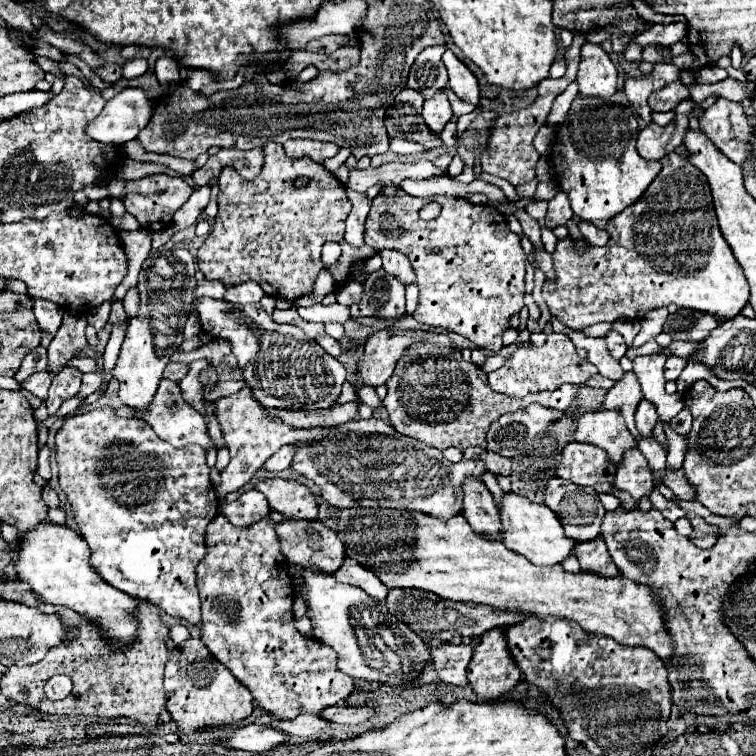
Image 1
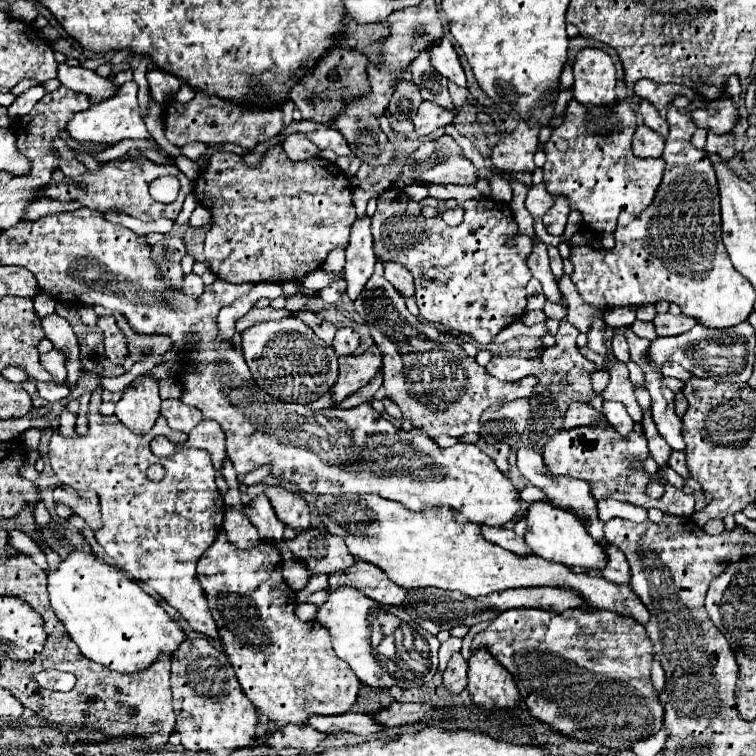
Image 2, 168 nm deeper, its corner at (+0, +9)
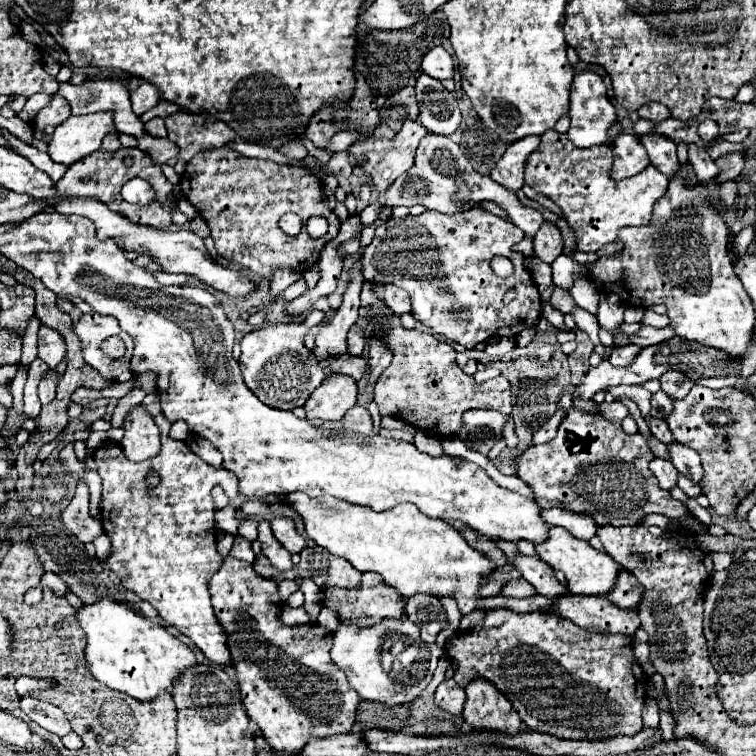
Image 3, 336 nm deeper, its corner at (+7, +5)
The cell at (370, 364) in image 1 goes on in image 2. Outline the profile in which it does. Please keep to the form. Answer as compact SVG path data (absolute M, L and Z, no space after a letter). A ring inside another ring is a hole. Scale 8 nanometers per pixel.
M372 345L362 355L346 355L340 357L340 375L334 391L334 401L340 403L348 395L356 393L360 387L364 387L380 369L382 369L382 351L378 345Z

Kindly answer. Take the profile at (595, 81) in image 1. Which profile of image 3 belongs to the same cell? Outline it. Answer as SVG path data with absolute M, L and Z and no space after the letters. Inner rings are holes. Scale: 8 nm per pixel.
M583 71L583 73L575 75L575 79L571 83L569 117L571 117L571 127L567 131L567 137L577 147L585 147L587 149L587 147L593 147L593 145L609 145L613 141L611 135L609 135L609 129L617 121L617 115L615 115L615 107L607 99L605 85L603 85L599 75L591 73L591 71Z

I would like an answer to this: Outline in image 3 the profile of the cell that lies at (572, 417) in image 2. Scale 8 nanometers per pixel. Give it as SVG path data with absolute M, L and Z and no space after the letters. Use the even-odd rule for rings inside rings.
M557 411L535 435L533 435L533 445L539 445L539 443L547 443L553 439L553 435L557 433L557 427L561 423L561 419L565 417L565 411Z

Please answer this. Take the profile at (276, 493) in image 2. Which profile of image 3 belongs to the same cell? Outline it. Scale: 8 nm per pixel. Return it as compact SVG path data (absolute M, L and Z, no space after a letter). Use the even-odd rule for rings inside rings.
M273 519L271 529L275 539L289 551L289 553L301 553L305 549L305 539L295 531L295 525L291 519Z

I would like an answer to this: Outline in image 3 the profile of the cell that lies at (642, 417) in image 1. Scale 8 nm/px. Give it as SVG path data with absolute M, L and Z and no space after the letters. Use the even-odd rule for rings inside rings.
M655 457L655 459L649 463L649 469L655 473L661 489L671 491L671 489L677 485L677 475L679 475L679 473L677 473L677 469L673 467L673 463L669 463L667 459Z

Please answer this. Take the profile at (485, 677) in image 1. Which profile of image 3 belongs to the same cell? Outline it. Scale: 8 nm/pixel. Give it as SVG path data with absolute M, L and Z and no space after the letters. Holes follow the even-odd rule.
M475 679L465 693L467 703L463 719L473 731L499 731L503 735L515 735L521 731L517 711L491 683Z

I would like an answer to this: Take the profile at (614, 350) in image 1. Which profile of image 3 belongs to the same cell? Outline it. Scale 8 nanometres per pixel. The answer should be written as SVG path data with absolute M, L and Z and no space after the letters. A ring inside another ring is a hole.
M633 345L615 347L613 353L611 353L611 357L609 357L609 361L611 361L613 365L623 365L623 367L627 367L627 365L633 363L633 359L637 357L639 351L641 351L641 349L639 349L639 347L633 347Z

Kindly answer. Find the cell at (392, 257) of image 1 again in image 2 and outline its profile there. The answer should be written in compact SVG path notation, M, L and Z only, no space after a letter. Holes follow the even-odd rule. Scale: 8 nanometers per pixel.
M384 263L384 277L402 293L402 295L414 295L414 279L412 275L406 271L406 267L402 267L400 263Z

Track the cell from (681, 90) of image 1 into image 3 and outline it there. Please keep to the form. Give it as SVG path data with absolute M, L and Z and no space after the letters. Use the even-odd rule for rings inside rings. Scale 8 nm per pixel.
M647 103L637 113L639 113L641 119L649 119L653 123L661 123L661 121L665 121L665 119L671 117L671 111L663 103Z

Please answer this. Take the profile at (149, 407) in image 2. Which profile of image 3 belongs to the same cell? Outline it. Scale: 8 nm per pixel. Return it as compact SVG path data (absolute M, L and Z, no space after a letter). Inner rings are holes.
M141 405L129 413L123 429L125 437L121 441L121 447L129 461L139 463L155 457L161 451L159 429L153 423L153 417L147 411L141 411Z

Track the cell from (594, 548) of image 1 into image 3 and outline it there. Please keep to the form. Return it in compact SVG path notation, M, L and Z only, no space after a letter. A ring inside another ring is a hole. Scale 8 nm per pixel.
M623 569L617 579L617 587L607 595L607 599L621 609L637 609L643 599L643 587L635 575Z

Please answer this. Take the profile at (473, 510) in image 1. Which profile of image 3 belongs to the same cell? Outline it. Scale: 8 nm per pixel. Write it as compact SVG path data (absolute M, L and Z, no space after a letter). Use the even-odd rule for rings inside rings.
M517 555L517 559L513 561L513 565L521 571L523 579L527 579L539 595L545 597L563 597L567 595L567 587L561 585L555 577L555 571L541 559L537 557L527 557L527 555Z

